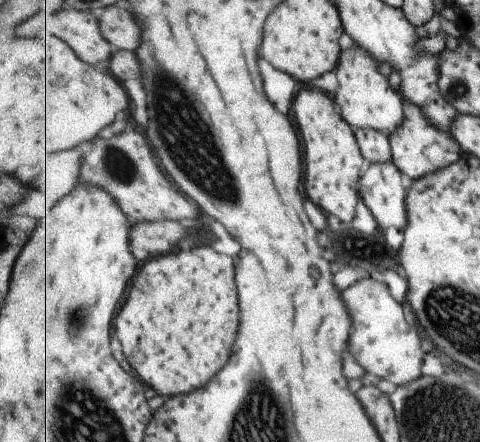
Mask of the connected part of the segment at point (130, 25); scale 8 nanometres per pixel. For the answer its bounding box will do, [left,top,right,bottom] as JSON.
[98,4,141,50]

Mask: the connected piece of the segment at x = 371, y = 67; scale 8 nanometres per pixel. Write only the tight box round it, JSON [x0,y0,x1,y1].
[333,41,403,136]

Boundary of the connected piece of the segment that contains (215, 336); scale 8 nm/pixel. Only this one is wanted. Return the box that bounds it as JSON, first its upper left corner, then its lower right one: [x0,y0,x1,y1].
[115,246,239,396]

